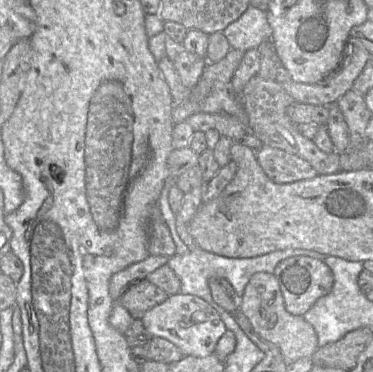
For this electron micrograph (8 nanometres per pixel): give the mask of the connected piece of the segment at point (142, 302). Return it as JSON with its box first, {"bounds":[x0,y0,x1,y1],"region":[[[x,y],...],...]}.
{"bounds":[119,278,169,319],"region":[[[147,278],[129,286],[119,299],[134,319],[142,319],[147,311],[162,304],[169,295]]]}

